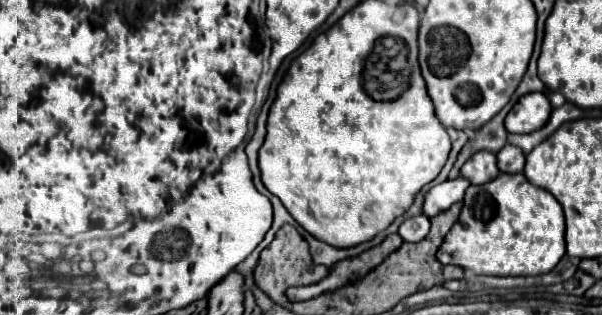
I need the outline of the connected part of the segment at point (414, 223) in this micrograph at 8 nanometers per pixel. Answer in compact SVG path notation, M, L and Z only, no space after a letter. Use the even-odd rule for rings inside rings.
M425 215L405 219L397 233L403 237L403 241L421 241L429 233L429 219Z

